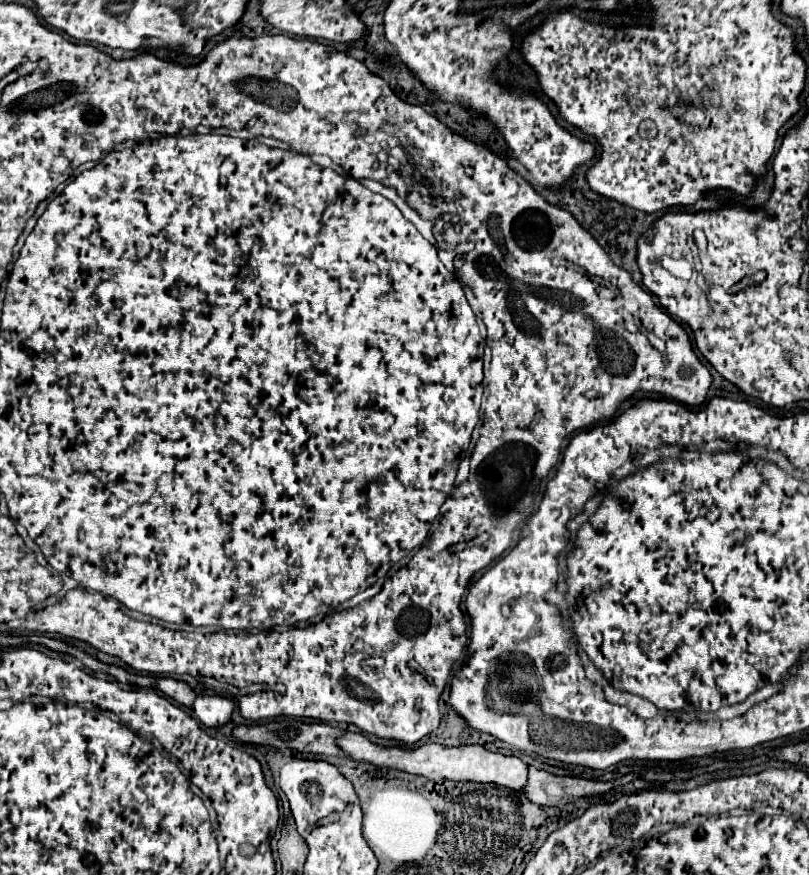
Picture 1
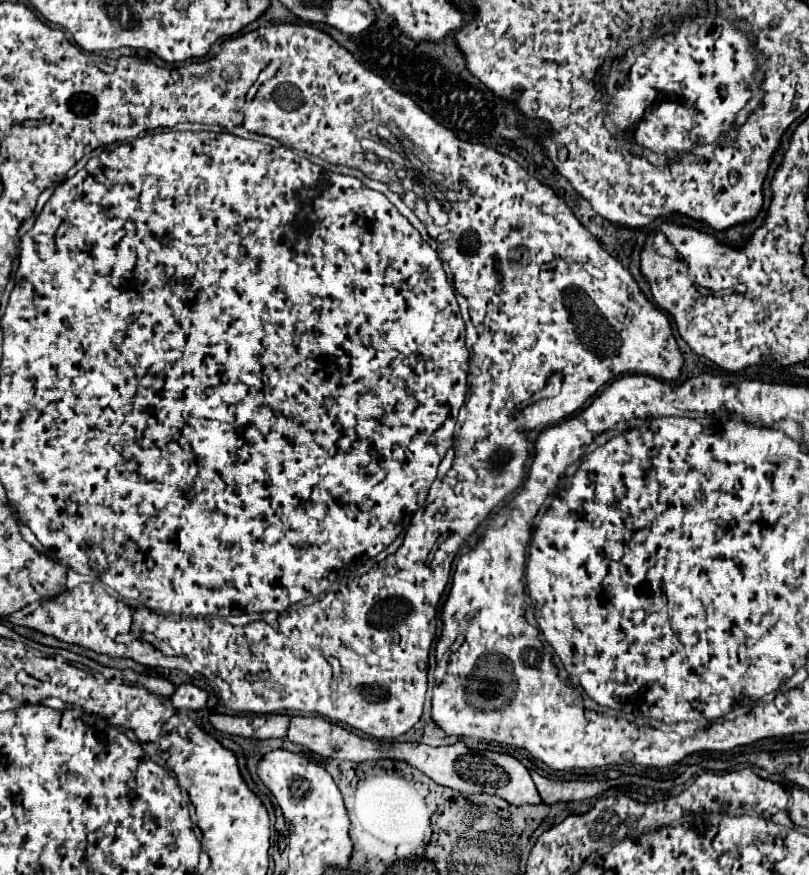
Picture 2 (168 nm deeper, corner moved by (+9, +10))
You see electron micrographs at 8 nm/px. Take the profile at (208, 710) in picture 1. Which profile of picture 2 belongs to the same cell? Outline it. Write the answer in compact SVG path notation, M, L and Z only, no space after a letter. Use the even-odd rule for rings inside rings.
M180 684L174 694L170 696L174 708L180 708L180 710L200 710L206 706L206 700L208 700L208 694L200 688L196 688L194 684Z

